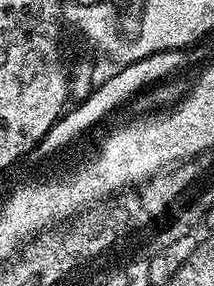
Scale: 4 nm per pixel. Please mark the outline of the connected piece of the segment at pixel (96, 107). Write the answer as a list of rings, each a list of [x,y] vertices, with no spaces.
[[[180,49],[159,51],[153,55],[147,55],[145,59],[138,59],[121,66],[119,68],[121,71],[114,72],[105,83],[97,82],[85,99],[81,99],[72,105],[76,107],[69,106],[64,114],[56,120],[56,124],[42,136],[34,148],[35,154],[52,155],[55,151],[62,150],[67,143],[74,142],[83,131],[90,130],[99,119],[106,118],[119,103],[124,103],[131,95],[138,94],[147,83],[156,83],[159,79],[166,78],[171,71],[178,70],[184,63],[184,54],[185,52]]]

